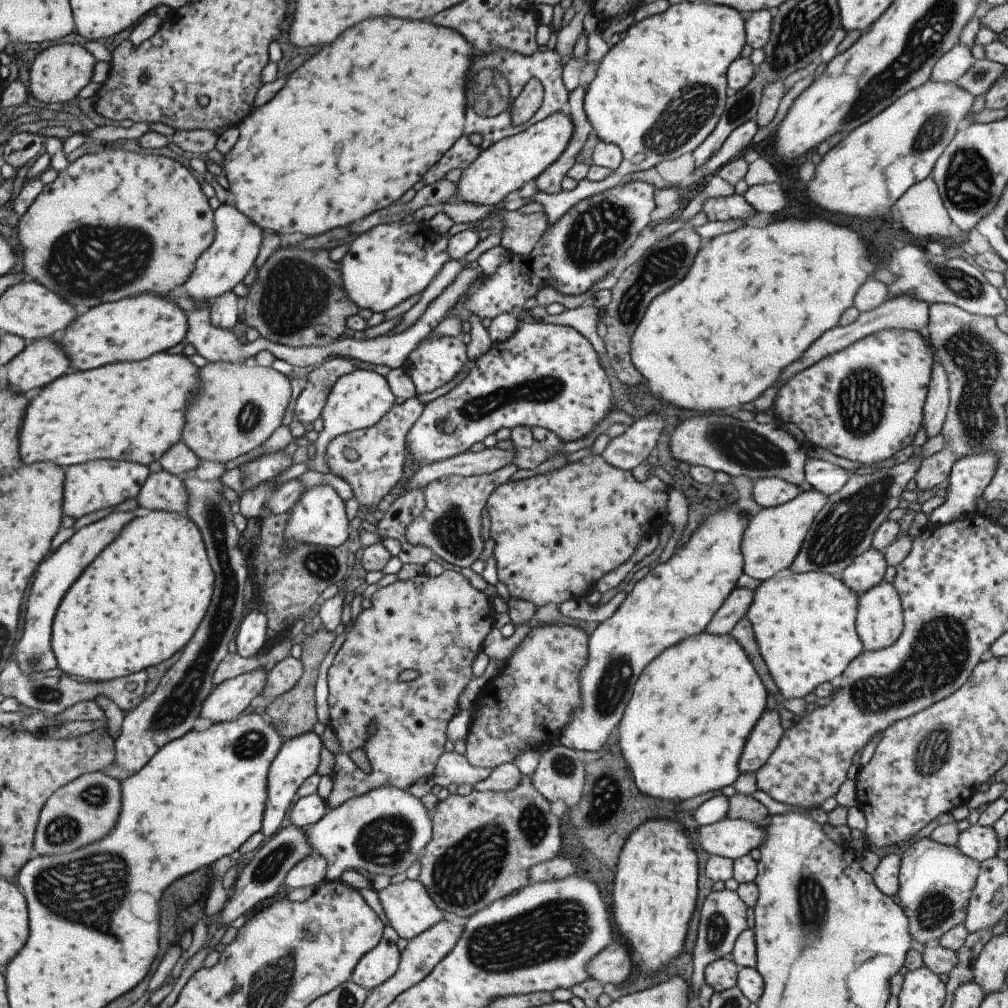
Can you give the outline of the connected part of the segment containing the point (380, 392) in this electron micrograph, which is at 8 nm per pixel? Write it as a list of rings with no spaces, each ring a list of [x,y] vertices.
[[[357,368],[349,374],[340,376],[331,387],[322,408],[322,428],[313,443],[315,447],[314,456],[307,458],[305,462],[307,471],[329,474],[330,471],[323,455],[327,442],[333,440],[335,436],[373,426],[394,405],[393,400],[395,400],[395,397],[391,394],[385,377],[380,376],[375,371]]]

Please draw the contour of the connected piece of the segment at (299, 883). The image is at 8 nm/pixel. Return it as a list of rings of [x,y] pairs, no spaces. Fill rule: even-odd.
[[[312,851],[309,856],[301,858],[287,872],[284,884],[288,890],[303,888],[303,886],[313,886],[325,878],[327,862],[321,858],[321,854]]]

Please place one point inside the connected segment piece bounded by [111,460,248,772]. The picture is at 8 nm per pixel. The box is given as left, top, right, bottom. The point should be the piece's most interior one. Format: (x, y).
(170, 710)

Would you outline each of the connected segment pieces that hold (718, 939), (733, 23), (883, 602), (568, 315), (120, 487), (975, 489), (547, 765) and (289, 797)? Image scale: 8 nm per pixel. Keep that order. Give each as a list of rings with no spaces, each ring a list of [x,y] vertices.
[[[722,889],[711,891],[703,900],[699,910],[697,922],[697,934],[694,947],[691,952],[692,973],[690,977],[691,990],[688,994],[689,1002],[695,1002],[701,985],[704,985],[704,969],[710,962],[729,956],[735,939],[743,930],[747,929],[746,920],[747,907],[735,891]]]
[[[681,1],[670,4],[661,14],[634,21],[625,30],[623,40],[609,47],[583,97],[583,110],[592,132],[599,141],[616,144],[622,154],[618,172],[605,177],[607,188],[616,186],[630,172],[647,170],[661,161],[693,152],[709,136],[724,109],[727,67],[746,44],[743,23],[735,8]]]
[[[881,581],[857,600],[855,632],[863,651],[891,646],[902,631],[902,608],[892,582]]]
[[[579,306],[574,309],[564,309],[559,315],[545,315],[539,320],[533,321],[543,322],[553,325],[565,325],[577,330],[581,336],[584,336],[595,350],[598,362],[603,358],[607,358],[606,350],[603,346],[602,338],[597,335],[597,322],[601,320],[601,310],[597,310],[592,306]]]
[[[111,459],[69,466],[63,477],[63,515],[76,519],[95,511],[113,509],[124,500],[136,498],[149,473],[146,466]]]
[[[979,452],[979,454],[969,454],[969,456],[959,458],[948,472],[949,479],[945,488],[943,503],[926,516],[928,525],[947,524],[965,516],[965,512],[976,512],[977,499],[981,498],[982,493],[987,490],[993,472],[995,472],[995,464],[997,464],[997,454],[995,452]]]
[[[551,744],[549,750],[540,753],[535,772],[531,774],[531,786],[547,800],[561,800],[574,807],[583,792],[584,756],[561,744]]]
[[[313,731],[283,740],[277,756],[273,758],[273,762],[269,764],[269,770],[267,770],[267,800],[265,800],[265,812],[263,812],[260,828],[260,832],[265,838],[272,837],[278,832],[277,830],[283,822],[283,816],[295,798],[295,792],[305,778],[315,773],[315,768],[319,764],[321,745],[319,736]]]

